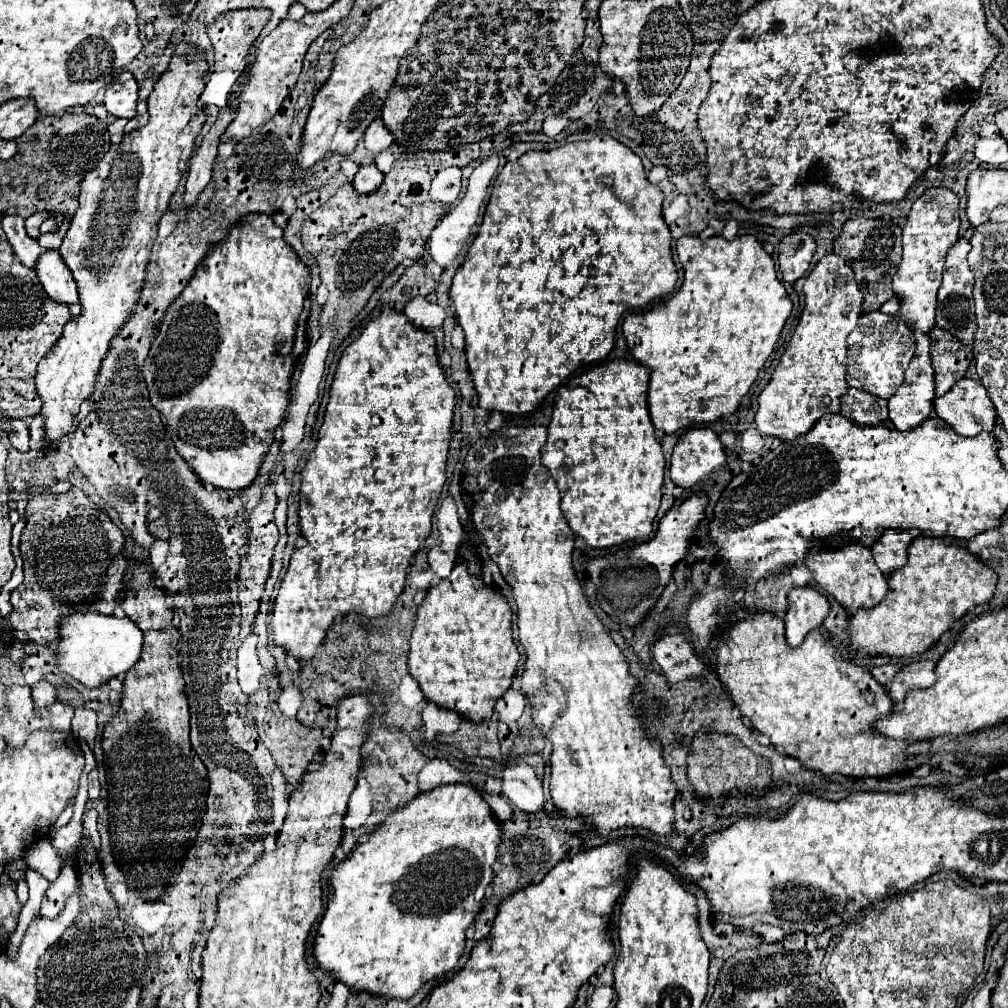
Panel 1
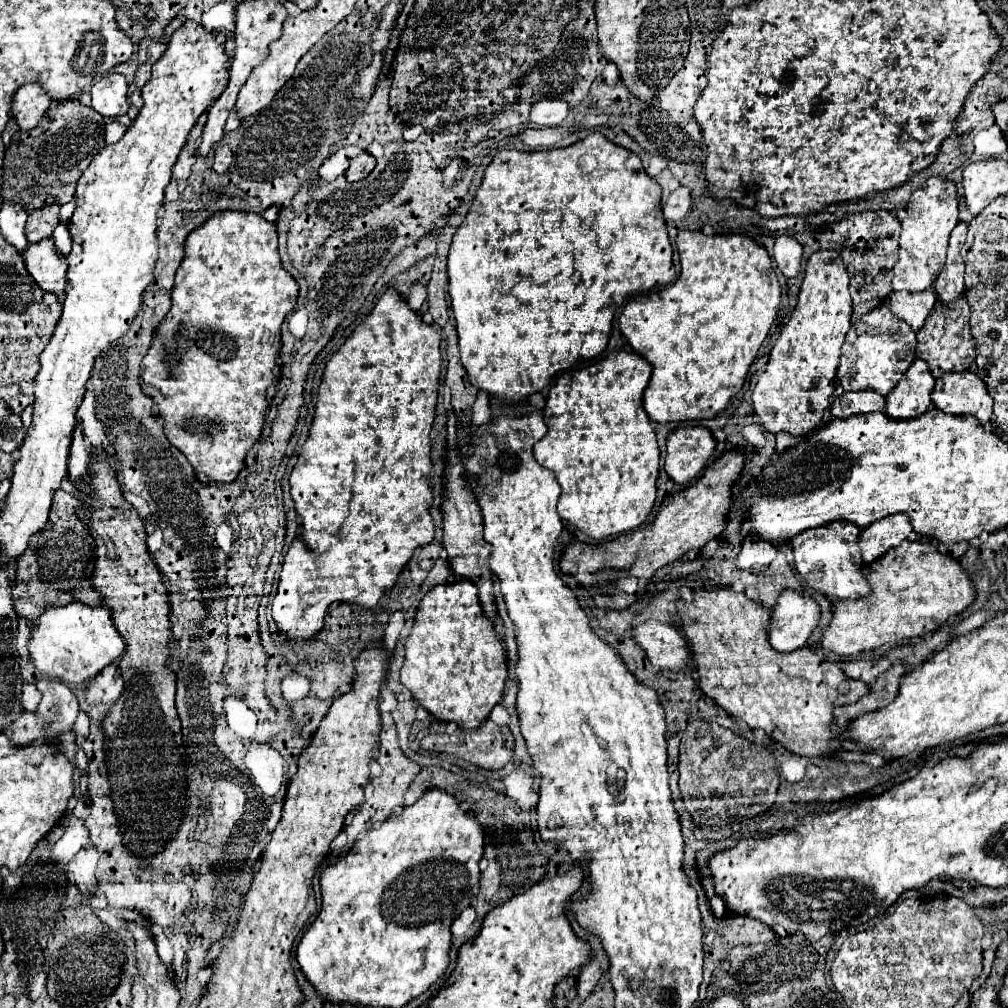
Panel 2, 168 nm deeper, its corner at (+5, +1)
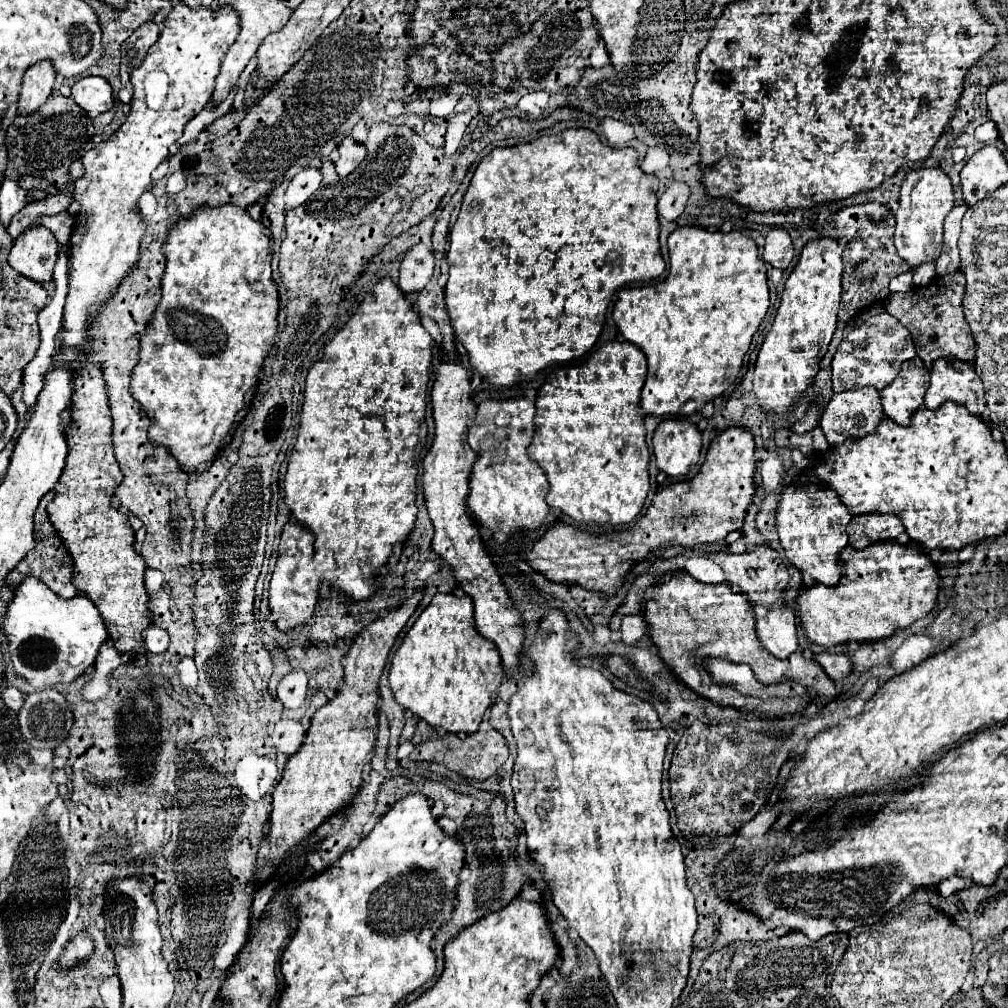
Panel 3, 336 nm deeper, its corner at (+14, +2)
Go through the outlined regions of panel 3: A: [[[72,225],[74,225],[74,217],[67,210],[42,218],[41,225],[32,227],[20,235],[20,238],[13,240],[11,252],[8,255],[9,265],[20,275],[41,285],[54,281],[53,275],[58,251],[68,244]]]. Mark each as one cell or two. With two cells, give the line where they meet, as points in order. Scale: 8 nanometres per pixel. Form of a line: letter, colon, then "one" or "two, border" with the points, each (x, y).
A: two, border (40, 225), (44, 226), (52, 234), (61, 248)

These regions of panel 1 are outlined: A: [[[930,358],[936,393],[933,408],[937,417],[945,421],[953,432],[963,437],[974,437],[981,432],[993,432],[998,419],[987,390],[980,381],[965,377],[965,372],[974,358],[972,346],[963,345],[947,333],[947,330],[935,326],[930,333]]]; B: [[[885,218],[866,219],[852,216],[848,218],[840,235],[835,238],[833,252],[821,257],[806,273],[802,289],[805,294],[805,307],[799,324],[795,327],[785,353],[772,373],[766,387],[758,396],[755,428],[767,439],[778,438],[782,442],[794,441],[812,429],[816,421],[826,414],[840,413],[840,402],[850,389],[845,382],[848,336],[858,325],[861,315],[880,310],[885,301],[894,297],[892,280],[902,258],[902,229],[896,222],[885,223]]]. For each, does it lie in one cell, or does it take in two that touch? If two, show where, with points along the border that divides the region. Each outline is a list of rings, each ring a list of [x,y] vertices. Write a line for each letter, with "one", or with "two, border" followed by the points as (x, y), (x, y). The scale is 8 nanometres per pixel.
A: two, border (964, 377), (940, 396), (936, 397)
B: two, border (833, 252), (838, 254), (850, 267), (862, 294), (861, 309), (864, 312)

